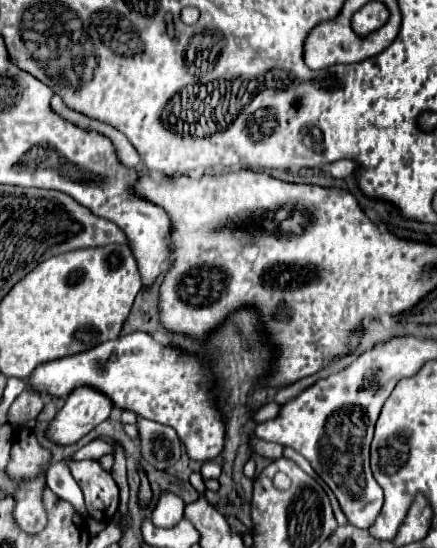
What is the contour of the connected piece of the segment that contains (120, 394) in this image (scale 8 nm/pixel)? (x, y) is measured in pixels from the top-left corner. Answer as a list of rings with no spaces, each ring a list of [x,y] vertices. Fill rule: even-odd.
[[[138,331],[116,341],[106,341],[88,351],[40,363],[26,379],[30,389],[50,397],[68,397],[76,387],[86,385],[104,393],[116,409],[134,411],[138,417],[170,425],[192,459],[214,459],[224,449],[224,423],[210,395],[212,375],[198,357],[156,343],[150,335]]]

